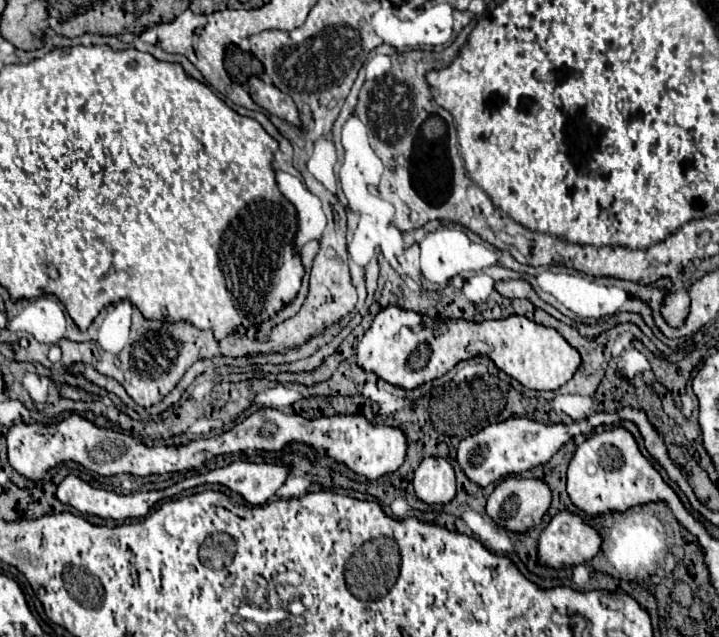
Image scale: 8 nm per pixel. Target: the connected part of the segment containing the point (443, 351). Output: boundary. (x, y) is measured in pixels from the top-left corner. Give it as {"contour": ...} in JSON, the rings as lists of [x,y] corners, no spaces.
{"contour":[[[389,305],[387,309],[379,311],[371,323],[371,327],[365,331],[363,339],[357,345],[357,353],[355,359],[357,363],[367,369],[373,371],[375,375],[379,375],[381,379],[399,385],[403,389],[415,389],[417,385],[431,381],[435,377],[441,377],[443,373],[447,373],[451,367],[455,367],[459,361],[463,359],[471,359],[477,355],[487,355],[491,357],[491,361],[505,371],[507,375],[511,375],[513,379],[517,379],[521,385],[529,387],[529,389],[539,389],[539,391],[555,391],[561,385],[565,385],[581,367],[581,355],[575,347],[569,345],[569,341],[555,329],[539,325],[523,315],[509,315],[505,319],[495,319],[495,321],[467,321],[467,319],[447,319],[445,323],[437,323],[435,319],[415,313],[415,311],[407,311],[407,309],[399,309],[399,305]]]}

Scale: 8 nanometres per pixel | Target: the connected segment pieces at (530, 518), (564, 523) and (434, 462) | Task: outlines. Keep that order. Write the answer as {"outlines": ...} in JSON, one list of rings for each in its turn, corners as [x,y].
{"outlines":[[[[507,477],[501,485],[495,487],[495,491],[487,499],[487,515],[501,527],[513,531],[513,533],[525,533],[531,527],[539,525],[543,515],[547,513],[551,505],[551,489],[543,479],[537,477]]],[[[561,511],[551,519],[551,523],[545,527],[545,531],[539,537],[539,561],[555,569],[567,565],[579,565],[593,559],[599,553],[601,543],[603,543],[601,533],[593,525],[589,525],[581,515],[571,511]]],[[[425,457],[415,469],[413,487],[425,503],[449,503],[455,497],[455,471],[443,457]]]]}

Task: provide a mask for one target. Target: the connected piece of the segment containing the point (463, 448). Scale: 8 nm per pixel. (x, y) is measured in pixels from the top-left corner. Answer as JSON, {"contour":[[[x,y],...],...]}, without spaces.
{"contour":[[[511,417],[501,423],[493,423],[463,439],[457,447],[457,461],[465,475],[481,487],[495,483],[499,477],[523,473],[535,465],[547,463],[563,443],[569,441],[569,429],[563,423],[545,425],[527,417]]]}

